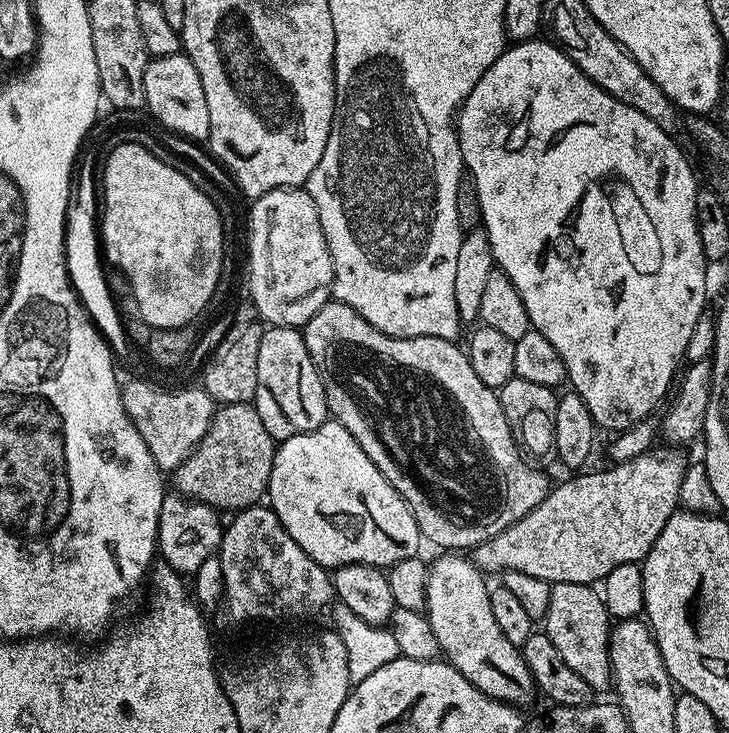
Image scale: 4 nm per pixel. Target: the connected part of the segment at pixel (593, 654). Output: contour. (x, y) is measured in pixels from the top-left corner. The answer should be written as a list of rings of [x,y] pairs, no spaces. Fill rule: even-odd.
[[[562,582],[552,585],[550,606],[542,621],[542,630],[554,642],[558,654],[593,690],[608,688],[610,669],[608,666],[608,637],[610,617],[604,597],[593,585]]]

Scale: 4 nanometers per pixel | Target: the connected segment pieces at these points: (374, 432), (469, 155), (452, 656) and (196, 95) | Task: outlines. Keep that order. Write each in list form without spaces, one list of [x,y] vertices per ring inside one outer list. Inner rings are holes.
[[[332,298],[327,304],[323,304],[310,318],[310,322],[305,324],[303,329],[306,350],[310,350],[310,358],[322,378],[324,393],[328,399],[328,411],[350,434],[354,434],[354,442],[362,446],[366,458],[378,466],[378,470],[388,479],[390,486],[398,490],[398,494],[406,501],[408,508],[414,514],[418,522],[418,530],[425,541],[437,544],[440,550],[471,550],[476,545],[486,542],[494,534],[506,530],[518,518],[530,514],[534,506],[541,504],[548,497],[550,483],[536,468],[531,468],[527,464],[525,453],[522,451],[517,439],[512,435],[512,427],[506,422],[506,414],[500,405],[500,398],[497,389],[486,386],[478,374],[474,374],[474,366],[470,366],[470,358],[463,347],[459,348],[456,340],[446,338],[434,338],[433,336],[411,336],[402,338],[401,336],[387,336],[382,334],[366,318],[362,318],[350,306],[346,306],[342,301]]]
[[[548,38],[522,40],[505,47],[486,74],[478,78],[474,90],[470,90],[460,105],[454,123],[467,175],[471,176],[478,190],[480,218],[483,230],[490,238],[492,259],[499,271],[506,273],[510,282],[514,282],[526,306],[532,328],[542,334],[542,338],[547,338],[554,350],[558,350],[566,366],[566,380],[571,391],[577,392],[582,402],[586,402],[597,429],[604,431],[605,428],[609,434],[624,432],[639,420],[651,417],[656,412],[656,403],[664,395],[669,395],[677,379],[678,369],[685,359],[687,342],[700,316],[705,315],[704,303],[708,300],[710,264],[704,258],[696,221],[698,183],[683,150],[676,145],[677,141],[667,136],[653,120],[646,118],[646,114],[637,112],[634,106],[626,106],[626,102],[614,98],[593,80],[586,78],[575,62]]]
[[[440,554],[436,561],[428,564],[426,602],[423,611],[426,613],[430,628],[434,630],[443,659],[447,663],[457,668],[471,684],[478,686],[482,694],[501,700],[503,704],[525,706],[524,704],[531,702],[532,692],[534,696],[532,675],[519,647],[502,634],[501,627],[494,620],[490,604],[490,584],[484,579],[486,579],[485,573],[477,568],[467,555]]]
[[[183,54],[175,56],[157,56],[149,59],[146,66],[146,98],[144,103],[147,111],[152,111],[152,116],[164,128],[169,128],[172,132],[181,132],[184,136],[189,136],[192,140],[207,141],[210,130],[210,109],[206,106],[206,94],[202,90],[202,78],[198,78],[198,70],[188,61],[188,57]]]

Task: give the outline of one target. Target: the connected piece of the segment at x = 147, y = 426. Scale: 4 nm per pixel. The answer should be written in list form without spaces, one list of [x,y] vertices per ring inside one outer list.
[[[132,380],[120,390],[124,413],[142,434],[142,442],[150,450],[161,473],[171,474],[202,442],[214,415],[214,402],[203,387],[180,388],[177,392],[163,392],[151,388],[144,380]]]

